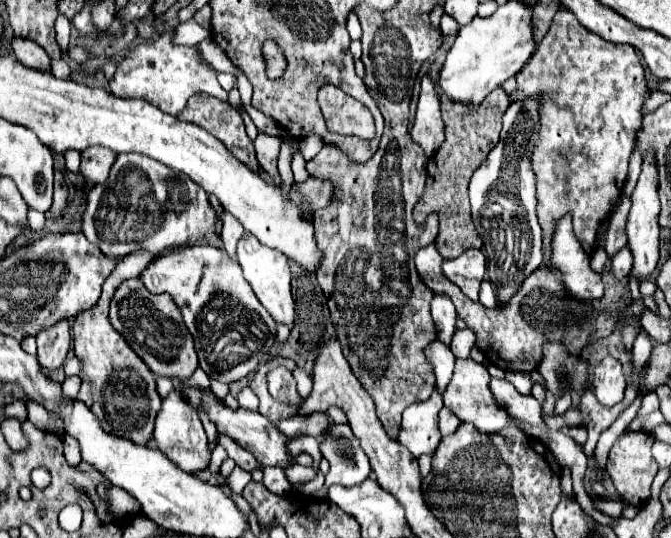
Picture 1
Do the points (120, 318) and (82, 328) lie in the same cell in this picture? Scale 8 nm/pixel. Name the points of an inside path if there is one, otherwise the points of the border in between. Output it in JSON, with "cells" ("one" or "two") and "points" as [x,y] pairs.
{"cells":"two","points":[[137,278],[125,279],[116,288],[110,304],[109,319],[111,325],[123,335],[131,349],[139,355],[145,362],[145,365],[156,376]]}

